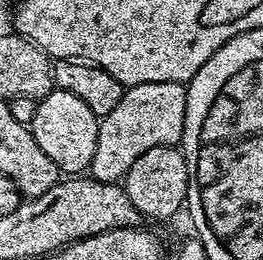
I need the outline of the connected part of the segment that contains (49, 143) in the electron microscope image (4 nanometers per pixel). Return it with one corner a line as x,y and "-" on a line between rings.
55,89
44,98
37,100
35,117
30,122
29,129
36,137
36,145
40,145
40,149
44,149
44,153
48,153
48,157
52,157
59,172
70,177
78,177
89,168
92,157
96,153
99,122
99,116
94,115
92,109
88,109
88,105
84,105
84,101
80,101
80,97
72,97
72,93

